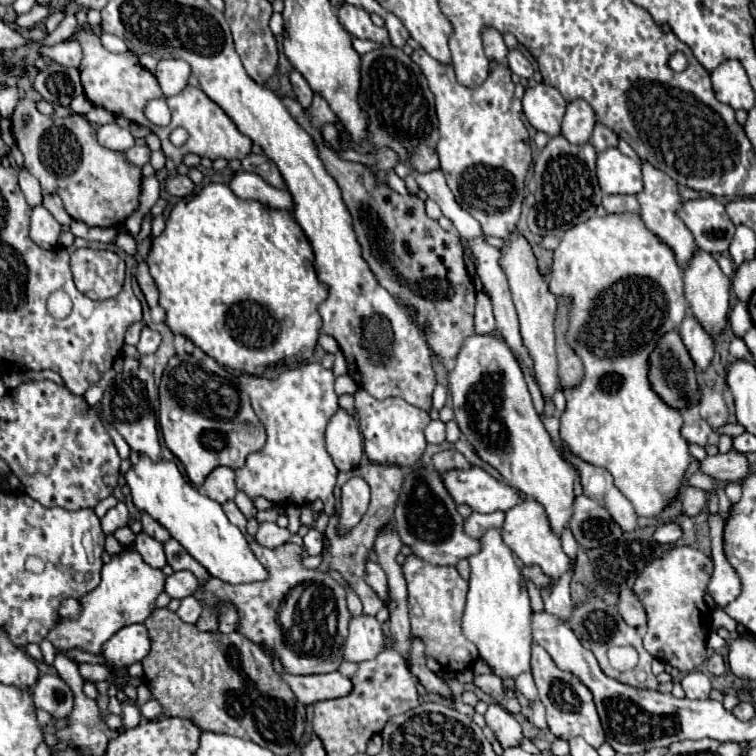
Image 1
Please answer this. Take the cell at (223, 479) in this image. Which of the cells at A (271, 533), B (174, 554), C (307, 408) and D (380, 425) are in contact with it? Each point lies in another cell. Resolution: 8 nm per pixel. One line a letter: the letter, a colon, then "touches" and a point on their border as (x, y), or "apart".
A: apart
B: apart
C: touches (235, 481)
D: apart

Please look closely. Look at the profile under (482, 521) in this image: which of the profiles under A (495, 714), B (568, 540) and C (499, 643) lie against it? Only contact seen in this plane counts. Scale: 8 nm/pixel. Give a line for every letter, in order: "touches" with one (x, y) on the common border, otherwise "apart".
A: apart
B: apart
C: touches (489, 530)

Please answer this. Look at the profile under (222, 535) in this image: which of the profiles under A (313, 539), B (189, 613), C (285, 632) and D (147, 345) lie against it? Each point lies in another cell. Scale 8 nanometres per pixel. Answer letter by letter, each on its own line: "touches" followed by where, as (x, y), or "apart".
A: apart
B: apart
C: touches (259, 563)
D: apart

